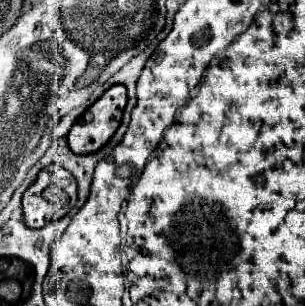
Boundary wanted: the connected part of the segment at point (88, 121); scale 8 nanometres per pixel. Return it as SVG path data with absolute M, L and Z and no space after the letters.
M110 87L78 121L68 133L68 145L76 155L90 155L102 149L120 127L122 111L126 107L126 87Z

